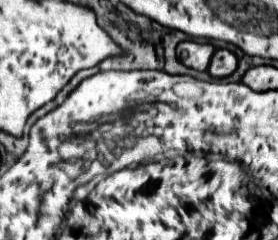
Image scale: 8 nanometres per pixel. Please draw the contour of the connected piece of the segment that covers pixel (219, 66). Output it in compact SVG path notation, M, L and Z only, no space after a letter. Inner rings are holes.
M218 49L210 61L210 67L208 67L208 73L212 77L228 77L236 71L238 67L238 59L234 53L230 53L228 49Z

